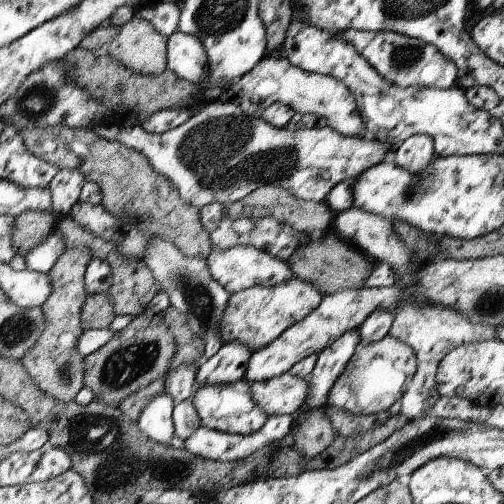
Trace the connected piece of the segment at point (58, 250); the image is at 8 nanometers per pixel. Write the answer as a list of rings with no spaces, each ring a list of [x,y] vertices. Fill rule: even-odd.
[[[54,227],[42,243],[22,254],[26,259],[26,269],[47,274],[66,247],[64,236]]]

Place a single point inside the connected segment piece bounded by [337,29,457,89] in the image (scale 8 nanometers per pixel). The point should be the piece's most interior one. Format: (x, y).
(404, 62)

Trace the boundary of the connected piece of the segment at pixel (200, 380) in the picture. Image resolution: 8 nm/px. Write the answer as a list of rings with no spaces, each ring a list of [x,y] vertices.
[[[238,341],[223,346],[197,368],[197,386],[234,383],[243,379],[251,349]]]

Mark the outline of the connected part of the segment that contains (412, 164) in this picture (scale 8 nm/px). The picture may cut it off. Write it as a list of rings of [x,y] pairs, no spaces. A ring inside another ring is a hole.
[[[413,135],[396,146],[391,157],[397,166],[408,169],[415,174],[424,172],[435,156],[435,147],[430,136]]]

